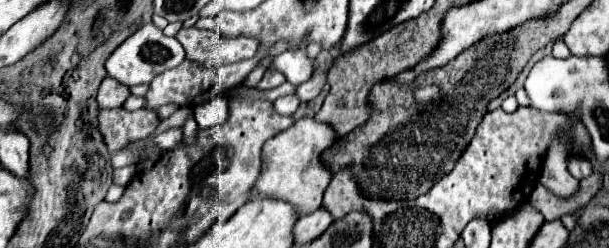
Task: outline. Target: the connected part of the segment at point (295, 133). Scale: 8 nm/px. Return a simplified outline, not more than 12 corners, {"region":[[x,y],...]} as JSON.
{"region":[[303,117],[263,145],[249,199],[321,207],[337,139]]}

